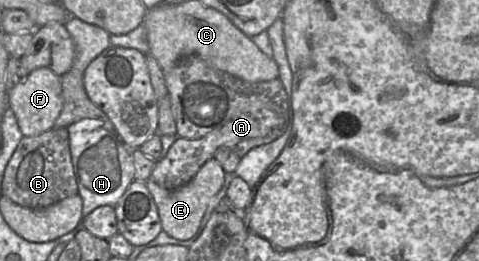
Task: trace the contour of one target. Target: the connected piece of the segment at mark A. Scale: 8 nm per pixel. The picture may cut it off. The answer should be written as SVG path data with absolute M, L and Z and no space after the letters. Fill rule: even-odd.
M191 55L181 58L167 73L165 73L165 79L173 117L176 122L177 137L180 138L177 138L170 146L167 154L155 163L150 178L159 186L167 190L175 190L189 183L197 174L202 165L211 158L216 159L221 164L223 170L226 173L232 173L235 171L238 163L248 153L248 151L272 143L274 140L285 134L287 131L290 131L291 129L292 110L290 106L290 98L288 98L286 90L279 78L266 82L247 82L226 72L214 69L198 56Z

